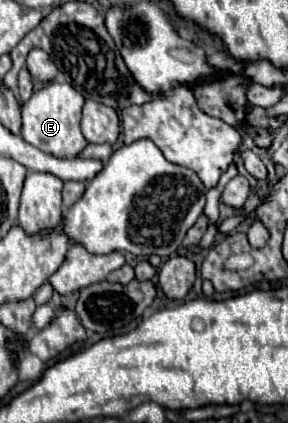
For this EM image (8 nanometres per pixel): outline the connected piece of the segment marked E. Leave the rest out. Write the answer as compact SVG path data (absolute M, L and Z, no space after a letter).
M50 83L40 91L34 91L32 97L22 105L22 139L60 159L78 157L88 145L80 131L82 105L84 97L68 83Z

